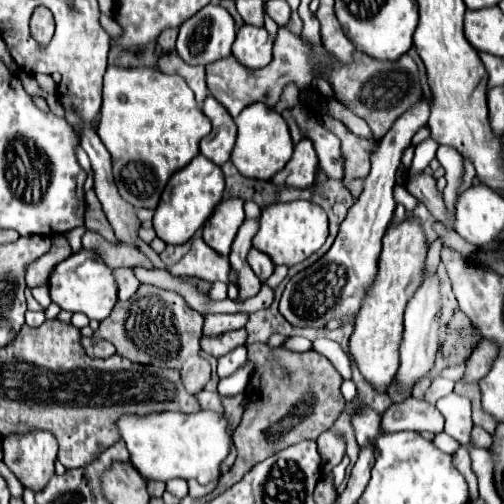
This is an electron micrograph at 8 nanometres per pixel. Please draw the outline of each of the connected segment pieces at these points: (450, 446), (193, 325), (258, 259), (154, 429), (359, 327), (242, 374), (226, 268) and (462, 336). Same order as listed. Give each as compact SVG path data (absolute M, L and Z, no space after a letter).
M446 432L436 434L436 438L434 438L432 442L434 442L436 448L440 448L442 452L448 452L448 454L454 454L454 452L458 450L458 446L460 446L460 444L458 444L454 438L450 438Z
M142 284L130 304L118 302L114 312L100 322L92 338L108 340L116 346L116 354L138 364L154 364L160 368L178 368L182 382L190 394L198 394L210 380L210 362L200 356L204 316L192 310L176 292Z
M256 248L250 250L250 254L248 254L248 264L250 264L250 268L254 270L254 274L256 274L262 282L266 282L266 280L272 276L272 272L274 272L274 262L270 260L270 256L262 254L262 252L256 250Z
M202 408L192 414L184 412L152 412L146 416L122 414L116 420L122 440L130 452L134 468L146 480L170 480L170 478L196 478L200 484L216 482L220 478L220 466L230 454L232 438L228 434L226 414L218 414L210 408Z
M408 218L402 224L392 224L384 236L382 256L378 260L378 280L366 296L366 306L358 312L354 332L350 336L350 354L364 376L364 380L378 394L386 394L398 370L398 344L402 338L404 306L422 280L422 268L426 258L426 236L416 218Z
M248 360L248 364L244 368L240 368L238 372L234 372L234 376L228 376L228 378L222 378L220 384L218 384L218 392L220 396L224 398L234 398L238 394L244 392L248 380L250 380L250 374L254 370L254 364Z
M202 238L192 240L190 252L176 264L168 266L168 272L174 276L198 276L206 282L222 280L230 284L230 262L224 256L218 256Z
M454 310L448 326L446 326L446 338L442 344L442 356L448 366L466 364L470 354L480 342L480 334L468 320L468 316L462 310Z

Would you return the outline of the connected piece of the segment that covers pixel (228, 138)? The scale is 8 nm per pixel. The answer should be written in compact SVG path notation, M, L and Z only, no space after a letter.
M208 96L204 100L202 112L210 118L212 132L206 138L202 138L200 152L208 160L212 160L214 164L222 166L230 158L230 152L232 152L232 146L234 146L234 140L236 140L236 124L234 124L234 118L212 96Z

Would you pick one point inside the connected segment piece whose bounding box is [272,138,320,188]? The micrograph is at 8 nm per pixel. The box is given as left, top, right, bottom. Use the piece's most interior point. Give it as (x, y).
(301, 170)

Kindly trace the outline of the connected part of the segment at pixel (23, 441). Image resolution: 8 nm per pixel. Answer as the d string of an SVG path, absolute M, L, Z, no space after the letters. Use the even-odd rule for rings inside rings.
M30 430L24 434L10 434L2 440L4 464L16 474L16 478L32 488L44 488L46 480L54 474L54 460L58 442L48 430Z

